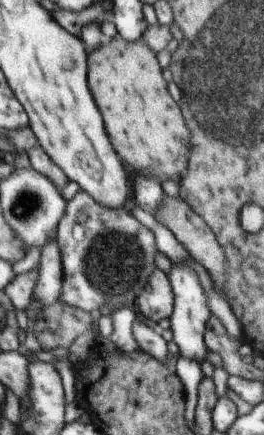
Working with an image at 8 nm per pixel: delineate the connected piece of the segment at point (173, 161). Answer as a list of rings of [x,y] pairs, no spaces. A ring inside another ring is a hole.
[[[117,34],[104,39],[88,54],[88,86],[122,160],[144,178],[154,177],[161,183],[169,178],[181,180],[189,165],[190,130],[166,88],[156,54],[142,38],[127,41]]]

